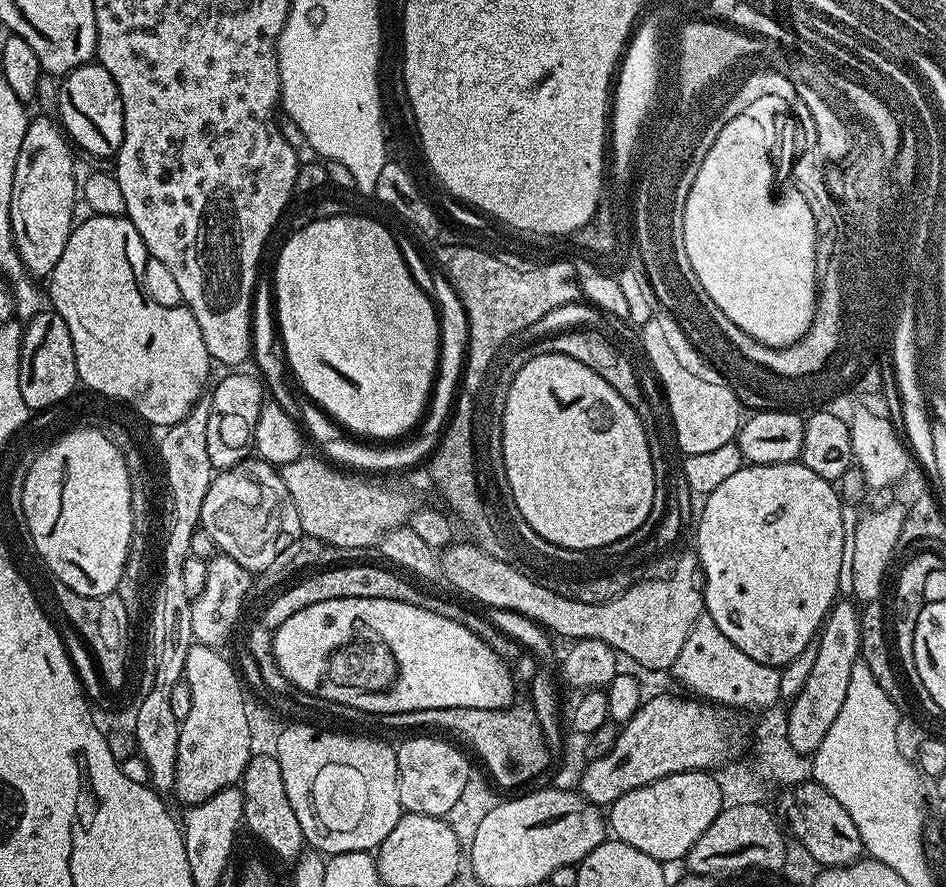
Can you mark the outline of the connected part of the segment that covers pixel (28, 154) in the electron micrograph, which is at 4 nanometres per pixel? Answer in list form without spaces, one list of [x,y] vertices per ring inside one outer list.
[[[44,116],[29,119],[26,138],[22,138],[22,150],[18,150],[10,190],[10,226],[16,254],[33,278],[52,275],[54,266],[58,266],[58,258],[62,258],[62,250],[66,250],[66,242],[77,219],[78,176],[76,180],[74,148],[61,125],[52,120]]]

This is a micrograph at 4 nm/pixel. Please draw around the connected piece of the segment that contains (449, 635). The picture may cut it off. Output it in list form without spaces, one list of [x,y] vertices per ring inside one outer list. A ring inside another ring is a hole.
[[[334,598],[314,602],[314,606],[290,614],[282,626],[274,629],[272,656],[293,689],[354,706],[365,714],[373,712],[380,718],[399,712],[439,708],[503,710],[513,703],[512,695],[516,692],[509,665],[465,624],[390,598]],[[388,652],[396,664],[388,664]]]

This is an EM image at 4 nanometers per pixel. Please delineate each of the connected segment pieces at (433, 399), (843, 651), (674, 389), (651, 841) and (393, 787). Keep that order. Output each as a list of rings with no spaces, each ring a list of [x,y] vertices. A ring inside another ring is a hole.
[[[448,290],[436,296],[437,316],[440,324],[440,354],[437,360],[436,378],[430,393],[429,403],[417,430],[402,442],[400,450],[400,469],[402,472],[411,470],[423,459],[429,459],[440,441],[441,434],[449,419],[463,375],[463,365],[466,360],[469,322],[466,318],[465,308],[455,292]]]
[[[837,599],[829,610],[818,633],[818,658],[801,692],[787,705],[788,721],[782,725],[782,731],[788,736],[790,746],[801,754],[814,754],[818,746],[822,746],[826,730],[834,726],[834,718],[838,718],[838,710],[842,710],[842,702],[846,698],[852,663],[860,655],[860,613],[857,605],[851,599],[848,600]]]
[[[658,314],[658,332],[664,332],[664,336],[666,336],[666,350],[670,352],[670,356],[668,356],[670,360],[664,362],[662,354],[658,354],[658,350],[662,350],[660,342],[654,344],[654,346],[643,346],[642,352],[647,363],[651,364],[652,370],[657,374],[658,384],[662,389],[663,399],[666,401],[666,412],[671,419],[672,428],[676,431],[679,451],[685,457],[707,454],[720,446],[726,445],[726,443],[735,441],[742,423],[742,415],[740,416],[742,405],[734,394],[734,390],[729,386],[726,376],[718,370],[714,370],[711,364],[700,355],[700,351],[686,338],[686,334],[682,334],[682,330],[672,321],[671,316]],[[672,350],[678,352],[678,360],[672,360]]]
[[[675,772],[622,794],[607,809],[606,824],[615,839],[634,846],[634,850],[642,850],[642,854],[650,854],[650,858],[683,861],[723,807],[722,793],[712,774]]]
[[[292,722],[292,725],[284,726],[279,731],[275,757],[282,769],[286,796],[297,815],[305,843],[324,856],[377,849],[404,813],[398,791],[395,747],[382,740],[360,735],[327,730],[307,722]]]

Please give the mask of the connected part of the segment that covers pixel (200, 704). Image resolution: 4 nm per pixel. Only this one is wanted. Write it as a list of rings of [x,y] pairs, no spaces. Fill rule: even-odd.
[[[193,643],[192,649],[186,654],[183,683],[187,684],[190,690],[191,707],[190,714],[187,714],[186,718],[180,721],[180,737],[178,738],[178,750],[176,751],[176,783],[174,785],[174,793],[176,792],[177,798],[184,803],[184,806],[201,804],[202,802],[206,802],[214,794],[218,794],[222,790],[239,785],[241,781],[243,781],[246,766],[252,761],[253,753],[251,750],[249,725],[247,724],[245,717],[246,693],[244,693],[243,686],[240,685],[240,676],[236,673],[235,666],[223,656],[224,654],[225,653],[221,651],[221,649],[211,648],[205,644],[197,643]]]

